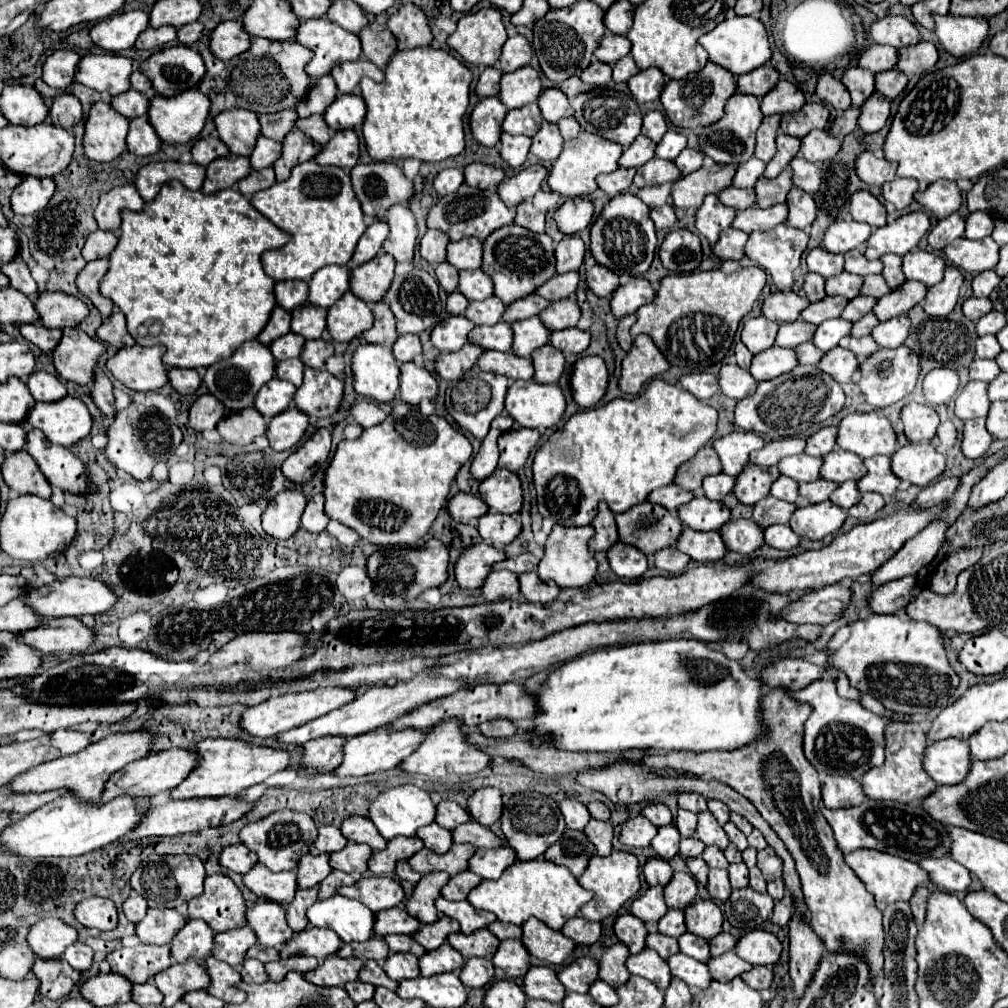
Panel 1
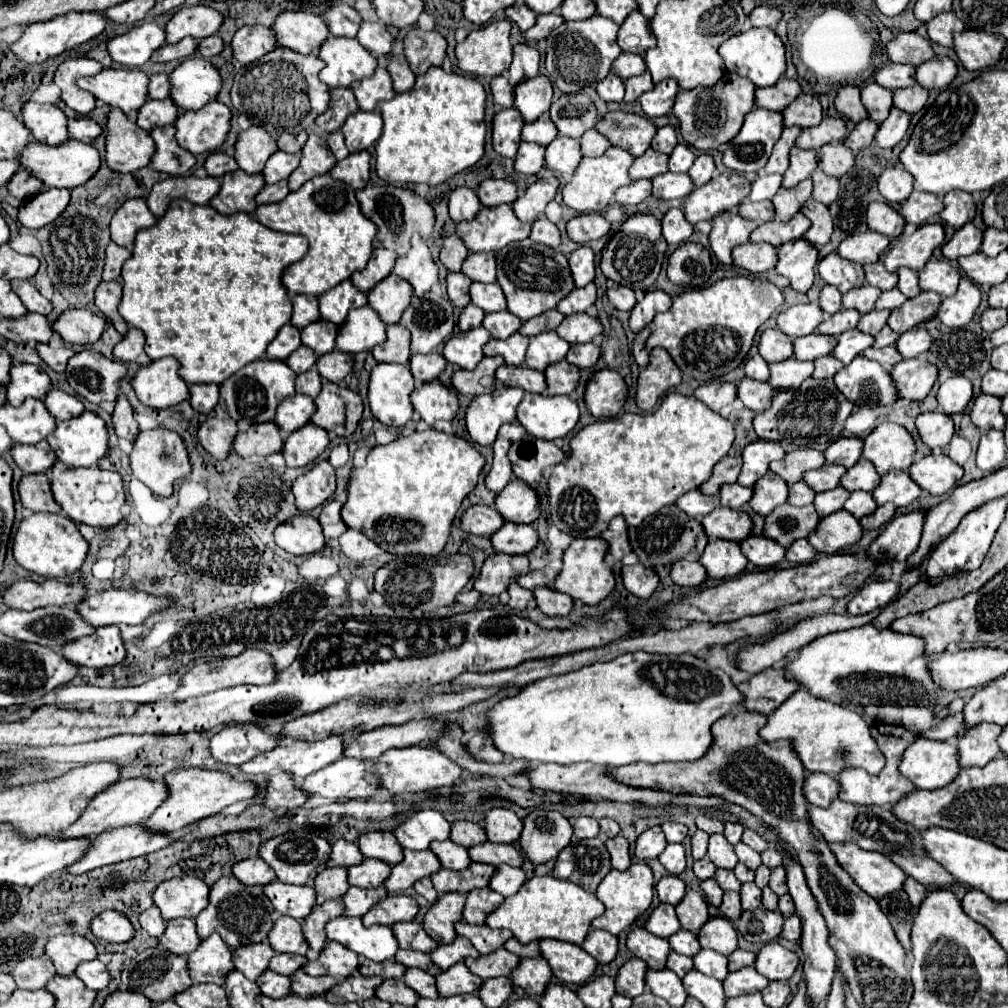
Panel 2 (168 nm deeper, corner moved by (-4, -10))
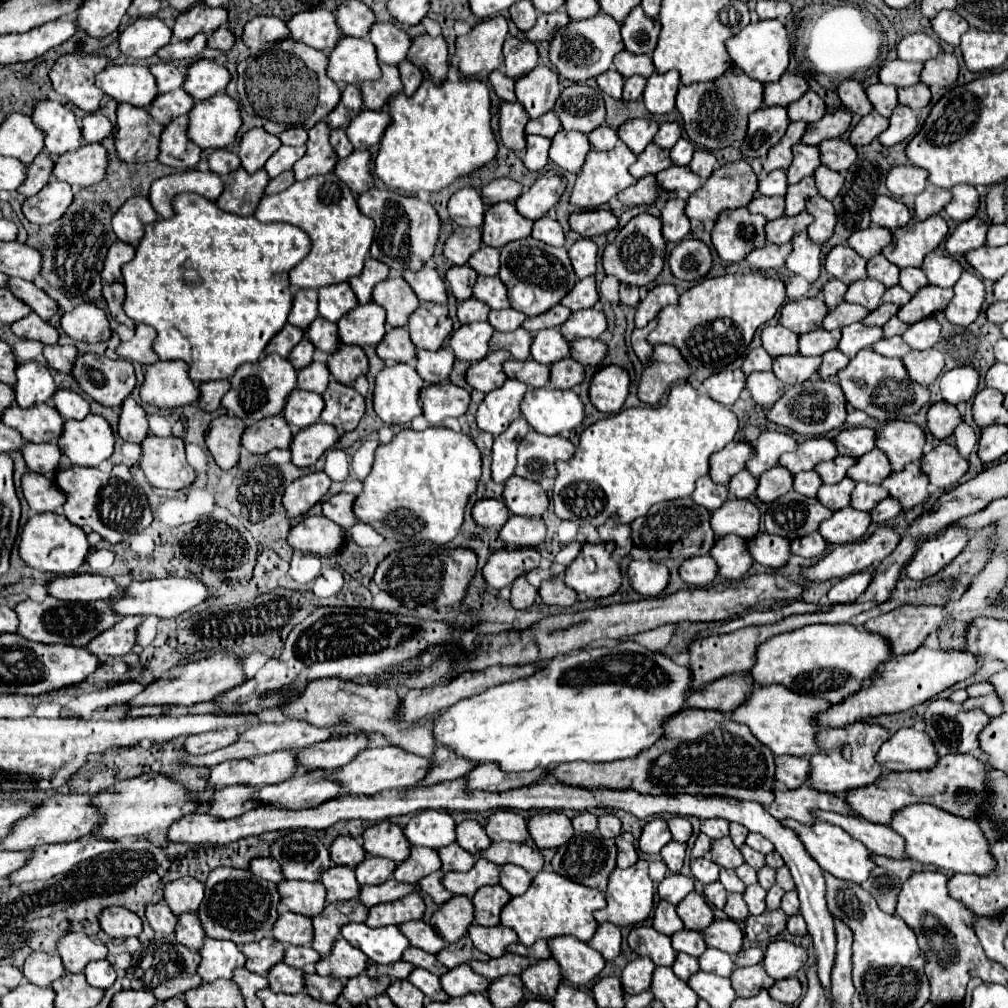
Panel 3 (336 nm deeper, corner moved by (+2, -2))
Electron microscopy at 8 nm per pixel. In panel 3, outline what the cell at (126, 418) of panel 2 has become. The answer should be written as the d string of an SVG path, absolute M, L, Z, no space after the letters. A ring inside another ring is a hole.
M130 396L122 404L122 412L118 418L118 434L126 442L136 442L140 444L146 434L148 434L148 424L146 424L146 412L142 406L138 406Z

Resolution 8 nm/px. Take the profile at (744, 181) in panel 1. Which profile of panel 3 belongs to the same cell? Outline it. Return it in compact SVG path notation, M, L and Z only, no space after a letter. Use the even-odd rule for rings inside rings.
M774 170L758 182L758 192L766 194L766 196L784 196L786 186L788 186L786 184L786 172L784 170Z

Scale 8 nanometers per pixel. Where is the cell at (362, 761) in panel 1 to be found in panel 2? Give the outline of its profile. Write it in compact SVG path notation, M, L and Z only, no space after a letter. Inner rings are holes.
M340 758L330 766L306 776L302 780L300 790L308 794L320 794L328 800L368 800L380 788L378 778L366 770L368 762Z

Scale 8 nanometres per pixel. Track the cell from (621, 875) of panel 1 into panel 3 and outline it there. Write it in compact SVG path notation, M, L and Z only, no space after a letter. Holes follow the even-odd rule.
M638 860L634 866L630 866L626 870L614 868L614 872L608 878L608 888L606 888L608 906L604 910L596 910L594 918L598 924L602 924L602 922L612 922L616 926L640 924L648 918L648 914L652 910L652 898L654 898L654 882L648 876L646 860Z

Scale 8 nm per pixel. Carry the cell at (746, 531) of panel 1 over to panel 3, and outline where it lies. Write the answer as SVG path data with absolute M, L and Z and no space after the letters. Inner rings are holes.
M760 532L752 540L748 540L748 552L762 566L780 568L790 558L790 540L768 532Z

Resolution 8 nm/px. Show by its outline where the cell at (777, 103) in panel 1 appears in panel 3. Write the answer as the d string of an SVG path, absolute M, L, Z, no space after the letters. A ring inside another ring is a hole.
M808 90L802 98L798 98L796 102L792 102L788 106L788 118L794 122L794 120L802 120L802 122L816 122L824 116L826 112L826 106L824 106L824 100L814 92L814 90Z

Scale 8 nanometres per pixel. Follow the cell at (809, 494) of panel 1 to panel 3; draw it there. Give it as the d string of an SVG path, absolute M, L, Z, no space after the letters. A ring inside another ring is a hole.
M844 478L842 482L838 484L832 484L832 486L826 486L822 484L820 490L818 490L818 502L830 510L840 510L844 506L850 504L850 492L854 490L854 482L850 478Z

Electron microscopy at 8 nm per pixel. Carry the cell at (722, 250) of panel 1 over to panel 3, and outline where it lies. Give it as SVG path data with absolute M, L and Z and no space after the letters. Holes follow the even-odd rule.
M764 244L746 256L750 266L754 268L780 268L784 266L786 256L790 254L792 244Z

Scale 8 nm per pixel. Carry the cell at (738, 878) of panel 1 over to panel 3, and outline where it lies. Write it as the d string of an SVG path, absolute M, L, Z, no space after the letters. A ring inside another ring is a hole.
M750 884L744 892L744 902L748 904L748 910L750 914L760 914L766 910L766 890L760 886L760 884Z

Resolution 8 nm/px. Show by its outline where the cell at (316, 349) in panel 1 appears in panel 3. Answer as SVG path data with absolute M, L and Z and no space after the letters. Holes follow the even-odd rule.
M340 344L338 352L328 356L328 370L334 378L338 378L338 382L352 384L360 374L366 374L368 358L360 346Z

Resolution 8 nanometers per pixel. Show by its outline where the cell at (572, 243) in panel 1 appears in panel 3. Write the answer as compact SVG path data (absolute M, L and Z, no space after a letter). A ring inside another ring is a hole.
M580 238L572 244L568 254L578 278L586 278L596 272L596 252L598 248L590 238Z

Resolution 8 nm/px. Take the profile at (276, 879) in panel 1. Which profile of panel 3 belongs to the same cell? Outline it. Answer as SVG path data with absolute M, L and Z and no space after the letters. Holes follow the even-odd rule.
M282 880L276 884L284 906L296 914L304 914L308 918L322 912L326 906L326 890L320 882L298 882L298 880Z

